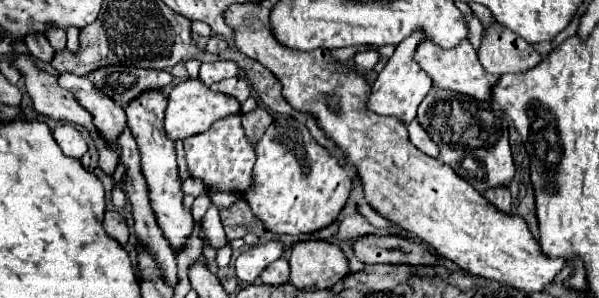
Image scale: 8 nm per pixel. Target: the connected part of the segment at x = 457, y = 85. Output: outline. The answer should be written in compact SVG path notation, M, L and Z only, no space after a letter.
M423 40L423 42L417 46L417 50L415 50L415 62L421 64L421 68L431 76L435 88L443 88L443 90L449 90L449 92L467 94L467 96L477 98L477 100L489 100L491 88L493 88L493 84L499 80L497 76L485 74L483 66L479 64L477 52L475 52L475 48L469 44L469 40L461 42L457 48L451 48L451 50L439 48L437 44Z

